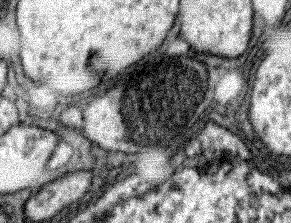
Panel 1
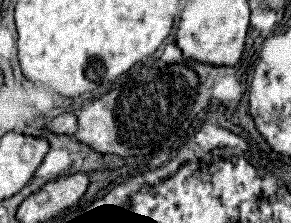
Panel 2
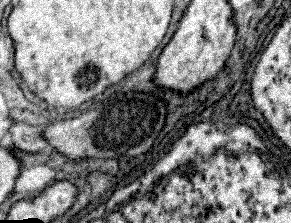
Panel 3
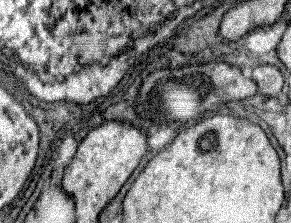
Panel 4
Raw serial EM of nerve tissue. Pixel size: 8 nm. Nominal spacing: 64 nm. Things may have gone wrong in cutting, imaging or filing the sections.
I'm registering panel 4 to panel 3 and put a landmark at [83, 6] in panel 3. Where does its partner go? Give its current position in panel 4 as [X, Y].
[209, 217]

